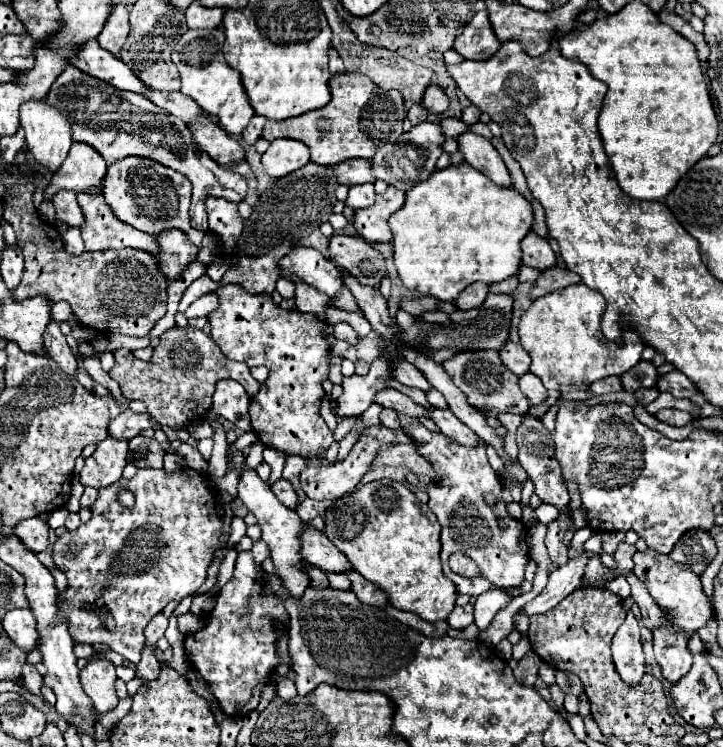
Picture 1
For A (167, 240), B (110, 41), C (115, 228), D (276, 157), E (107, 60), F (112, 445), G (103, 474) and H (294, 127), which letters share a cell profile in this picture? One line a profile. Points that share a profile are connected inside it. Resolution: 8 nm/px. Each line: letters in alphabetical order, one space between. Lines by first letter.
A
B
C
D
E
F G
H

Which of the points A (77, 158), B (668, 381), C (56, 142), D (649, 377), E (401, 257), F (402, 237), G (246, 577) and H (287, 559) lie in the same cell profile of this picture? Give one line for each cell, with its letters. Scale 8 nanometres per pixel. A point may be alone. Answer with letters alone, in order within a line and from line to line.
A
B
C
D
E F
G
H

